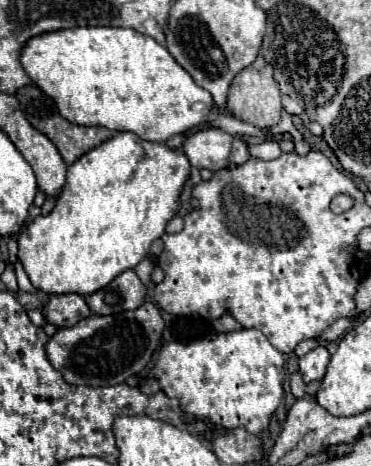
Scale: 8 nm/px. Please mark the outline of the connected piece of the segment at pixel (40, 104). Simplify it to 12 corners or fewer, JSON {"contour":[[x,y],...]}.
{"contour":[[35,85],[19,89],[23,115],[67,165],[111,137],[57,113]]}

